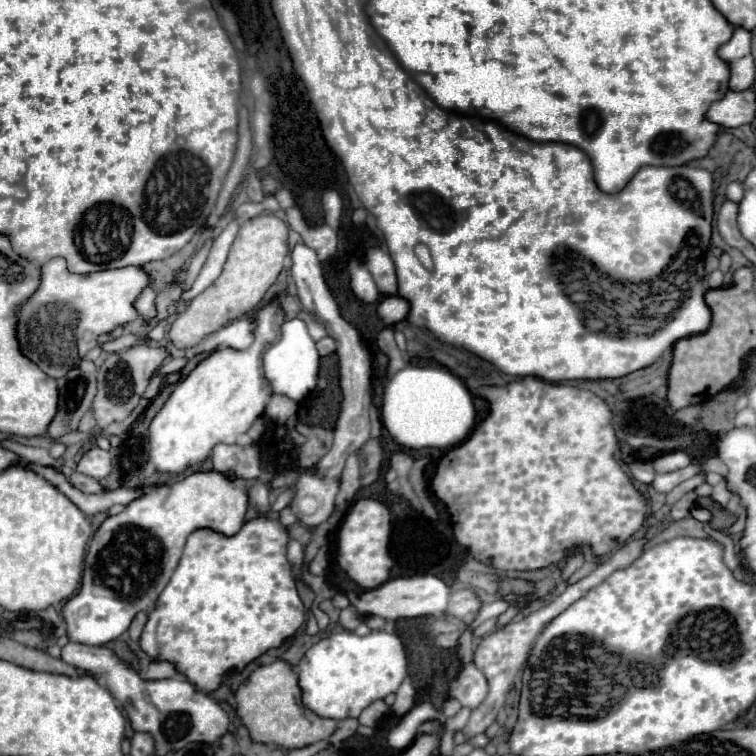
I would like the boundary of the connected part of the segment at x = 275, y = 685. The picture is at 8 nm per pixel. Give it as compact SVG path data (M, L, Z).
M274 660L272 664L258 666L234 692L236 714L242 718L254 742L276 744L284 748L304 748L326 740L336 730L336 720L320 718L302 706L302 694L298 686L298 676L292 666L284 660Z

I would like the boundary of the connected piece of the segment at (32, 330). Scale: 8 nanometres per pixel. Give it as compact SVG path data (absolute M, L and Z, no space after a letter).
M52 258L40 268L40 288L18 308L16 338L20 352L54 380L66 376L98 344L100 334L136 320L132 298L148 284L150 278L136 266L82 276L68 272L64 258Z

